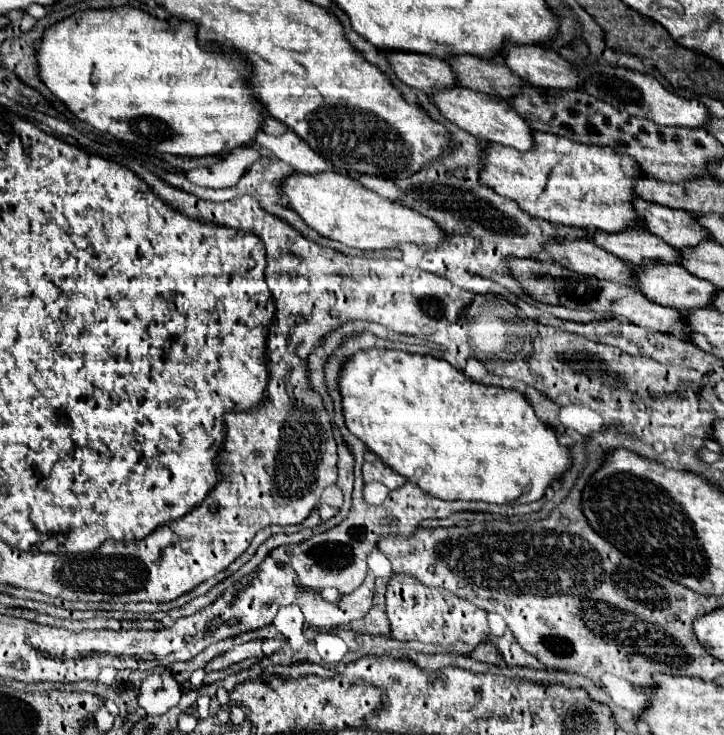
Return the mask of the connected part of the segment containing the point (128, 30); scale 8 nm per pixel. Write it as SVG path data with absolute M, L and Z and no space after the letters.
M110 7L110 9L86 9L76 13L76 17L66 17L58 23L54 23L52 27L48 27L48 31L44 31L44 39L40 43L40 55L36 55L36 59L40 59L40 81L48 87L48 91L60 99L66 109L76 115L80 121L92 125L94 129L102 131L102 133L110 133L116 139L128 141L128 143L136 143L136 145L146 145L152 149L158 149L160 153L172 153L172 155L188 155L188 157L200 157L200 155L216 155L222 151L230 151L242 145L248 145L254 141L256 131L260 129L260 103L256 101L256 97L252 95L252 91L246 87L248 75L250 75L250 67L244 63L244 59L240 55L236 55L234 51L230 53L218 53L212 51L212 47L200 47L198 39L196 39L196 29L194 23L186 23L186 21L178 21L176 29L170 27L168 21L160 21L156 17L152 17L146 11L140 9L132 9L132 7Z

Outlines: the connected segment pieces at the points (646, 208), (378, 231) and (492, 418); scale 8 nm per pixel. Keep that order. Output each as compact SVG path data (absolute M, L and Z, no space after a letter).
M644 199L636 201L636 213L644 219L644 229L664 239L670 247L694 247L708 239L708 233L694 221L692 213L670 209Z
M334 171L326 173L292 173L282 179L282 195L288 199L288 207L304 219L308 227L318 231L320 235L340 241L348 247L356 249L388 249L398 247L400 243L414 243L420 247L434 247L442 241L444 233L438 225L412 211L410 207L402 207L396 201L384 199L362 185L354 183L348 175L340 175Z
M378 347L356 351L342 363L338 387L348 431L386 467L418 483L422 491L436 499L532 503L570 467L570 451L558 445L556 433L536 419L524 395L512 389L474 383L444 359Z

